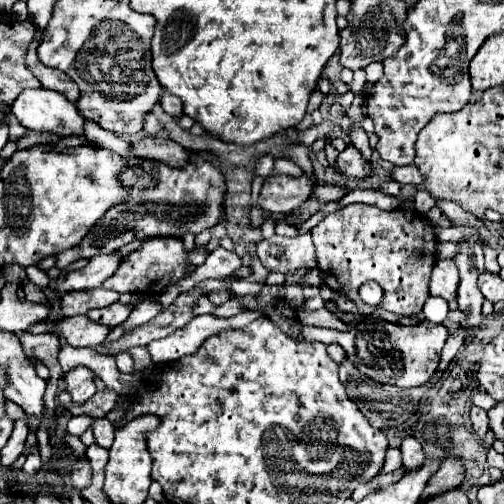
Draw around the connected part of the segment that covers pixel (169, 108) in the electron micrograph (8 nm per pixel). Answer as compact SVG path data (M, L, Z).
M164 92L160 104L162 104L164 112L170 114L170 116L174 116L174 118L180 118L180 116L184 114L184 112L182 112L182 102L180 102L176 96L172 96L170 92Z

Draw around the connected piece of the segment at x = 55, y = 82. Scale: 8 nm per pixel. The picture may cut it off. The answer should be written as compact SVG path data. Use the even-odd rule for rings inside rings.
M38 28L36 38L32 40L32 44L30 44L28 52L26 52L26 66L28 66L30 72L40 80L40 84L42 84L44 88L62 92L70 102L76 102L78 96L80 96L76 82L74 82L70 76L66 76L62 70L48 68L48 66L44 66L44 64L38 60L38 56L36 56L36 46L42 42L42 36L44 36L44 32Z

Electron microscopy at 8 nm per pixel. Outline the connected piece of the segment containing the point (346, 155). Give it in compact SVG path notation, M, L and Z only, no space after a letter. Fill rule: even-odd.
M346 146L346 150L338 154L338 170L348 178L366 178L370 174L370 162L366 162L354 146Z

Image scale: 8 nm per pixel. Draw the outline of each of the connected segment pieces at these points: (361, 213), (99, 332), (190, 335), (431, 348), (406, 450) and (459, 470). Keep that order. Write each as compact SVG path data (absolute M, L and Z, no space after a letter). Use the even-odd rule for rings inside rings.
M350 204L334 214L328 214L310 232L316 246L318 270L326 276L322 278L324 284L336 292L342 292L362 314L382 308L394 312L396 316L412 318L422 312L424 302L430 298L428 280L436 264L438 244L434 226L426 216L408 208L386 212L368 204ZM368 280L378 282L384 292L378 306L364 304L358 294L360 286Z
M72 316L72 318L64 318L62 322L54 322L48 320L50 332L64 338L70 346L98 346L106 340L106 336L110 334L110 326L98 324L94 320L90 320L88 316Z
M242 312L242 314L236 314L232 318L216 318L212 314L196 316L184 328L172 332L170 336L166 336L162 340L154 340L148 346L148 350L150 350L150 356L156 364L172 362L172 360L178 360L186 354L198 352L200 344L206 338L218 334L220 330L224 330L224 328L244 328L246 324L250 324L252 320L258 320L262 316L264 316L262 312Z
M362 320L354 328L346 332L336 332L328 328L304 326L302 334L308 340L318 340L322 344L340 344L348 356L348 360L370 380L378 384L392 384L400 388L414 388L426 384L436 366L440 362L440 352L446 344L448 332L442 324L422 322L420 326L400 326L392 322L376 322L376 320Z
M412 436L404 438L404 442L400 446L400 452L402 452L402 466L404 466L406 472L410 472L414 468L422 468L424 452L422 452L422 446L416 438L412 438Z
M448 458L440 464L438 472L434 472L434 476L428 480L424 492L422 492L422 500L430 500L430 496L436 496L440 492L448 492L450 488L460 486L460 482L464 480L464 466L460 460Z

